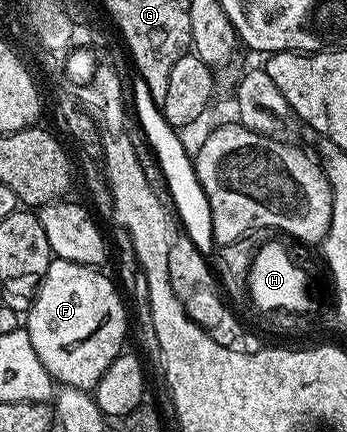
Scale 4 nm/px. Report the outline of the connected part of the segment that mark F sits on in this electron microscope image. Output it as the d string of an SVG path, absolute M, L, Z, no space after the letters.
M54 257L40 276L30 309L24 315L24 329L32 337L32 349L36 349L40 365L57 384L90 391L104 377L108 365L123 354L126 307L121 293L104 272Z

